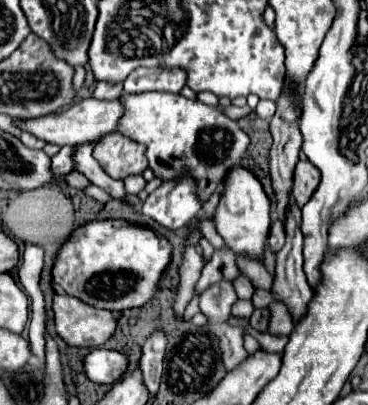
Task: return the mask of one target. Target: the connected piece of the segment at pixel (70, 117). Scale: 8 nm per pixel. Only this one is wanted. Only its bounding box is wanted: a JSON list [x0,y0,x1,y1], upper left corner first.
[18,96,124,146]

